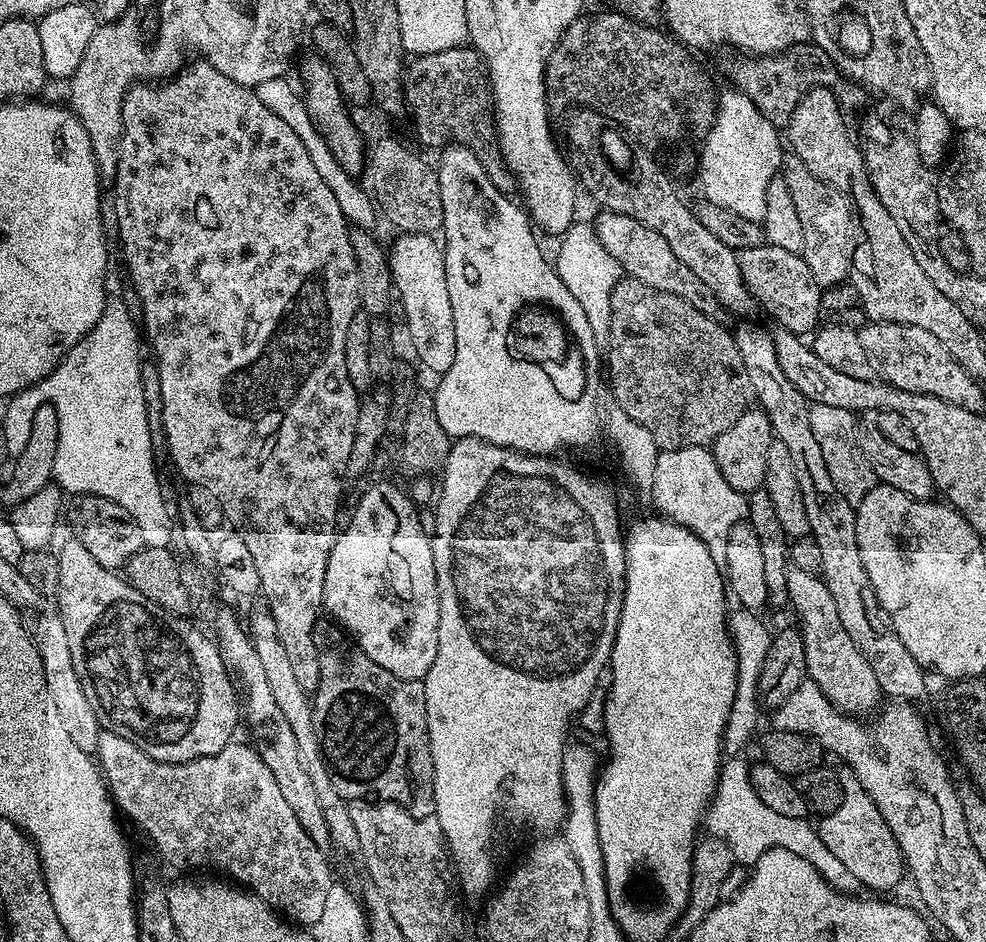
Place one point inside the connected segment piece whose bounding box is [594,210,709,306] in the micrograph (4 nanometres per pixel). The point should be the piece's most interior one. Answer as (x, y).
(643, 254)

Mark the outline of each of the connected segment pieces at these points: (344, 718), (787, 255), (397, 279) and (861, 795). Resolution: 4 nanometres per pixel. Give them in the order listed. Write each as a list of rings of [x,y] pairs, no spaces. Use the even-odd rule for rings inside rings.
[[[317,619],[312,630],[314,646],[318,650],[320,677],[310,703],[316,744],[330,782],[334,782],[334,790],[338,790],[345,802],[387,802],[399,804],[418,818],[433,815],[436,807],[423,680],[398,678],[398,674],[382,670],[382,666],[368,658],[331,619],[324,619]]]
[[[765,242],[742,250],[738,255],[742,276],[752,291],[753,301],[757,305],[761,304],[780,323],[779,327],[783,331],[793,332],[801,338],[817,331],[821,323],[820,316],[822,317],[822,286],[814,278],[801,253],[782,250],[782,246]]]
[[[406,232],[397,235],[392,250],[387,253],[392,272],[392,287],[404,307],[408,336],[416,356],[435,374],[450,370],[456,353],[454,338],[454,310],[450,310],[450,290],[446,286],[444,250],[427,232]]]
[[[859,786],[853,789],[850,792],[851,803],[840,811],[823,817],[819,821],[818,831],[822,842],[826,842],[826,847],[834,854],[834,858],[838,858],[838,862],[842,862],[842,866],[846,866],[850,874],[854,874],[857,885],[864,887],[865,884],[866,887],[873,888],[876,891],[873,893],[876,894],[888,894],[891,888],[899,886],[900,879],[905,879],[904,855],[900,853],[890,826],[886,826],[870,794],[866,794],[866,790]]]

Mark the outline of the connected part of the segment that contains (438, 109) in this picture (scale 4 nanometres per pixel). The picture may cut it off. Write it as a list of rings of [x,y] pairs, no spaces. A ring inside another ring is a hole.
[[[461,46],[441,52],[426,52],[413,60],[416,61],[407,65],[402,87],[410,116],[412,112],[417,138],[424,144],[443,145],[444,132],[452,136],[448,138],[475,152],[496,189],[511,193],[514,177],[494,139],[496,125],[490,111],[490,92],[486,87],[486,72],[479,52],[471,46]]]

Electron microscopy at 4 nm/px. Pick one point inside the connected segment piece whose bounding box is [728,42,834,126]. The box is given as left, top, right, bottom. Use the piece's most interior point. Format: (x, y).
(776, 82)

